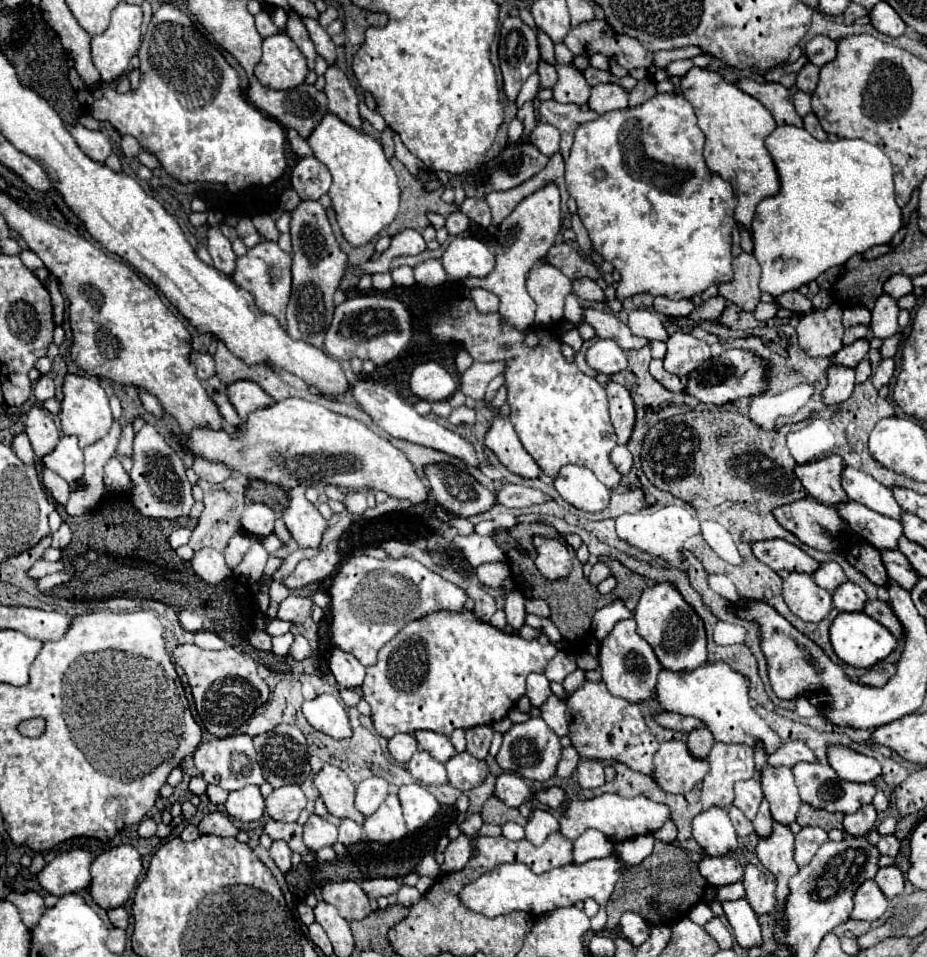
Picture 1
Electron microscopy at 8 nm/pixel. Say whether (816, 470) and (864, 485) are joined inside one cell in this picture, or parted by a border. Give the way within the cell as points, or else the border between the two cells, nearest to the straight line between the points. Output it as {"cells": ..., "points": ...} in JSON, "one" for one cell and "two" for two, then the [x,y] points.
{"cells":"two","points":[[846,466],[842,474],[842,486],[843,489],[845,489],[845,491],[847,492],[850,501]]}

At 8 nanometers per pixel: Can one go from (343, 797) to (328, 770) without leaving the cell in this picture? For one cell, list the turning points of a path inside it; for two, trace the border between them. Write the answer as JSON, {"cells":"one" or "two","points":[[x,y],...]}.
{"cells":"one","points":[[337,784]]}

